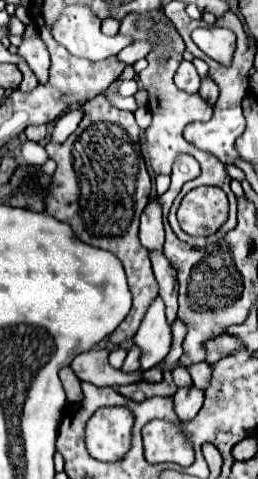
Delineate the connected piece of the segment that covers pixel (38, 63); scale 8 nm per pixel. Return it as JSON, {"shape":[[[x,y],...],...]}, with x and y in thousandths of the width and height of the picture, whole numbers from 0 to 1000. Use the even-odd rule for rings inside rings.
{"shape":[[[101,79],[85,96],[70,100],[70,113],[109,129],[124,150],[140,154],[155,175],[186,171],[186,142],[194,142],[194,117],[178,96],[155,79]]]}

